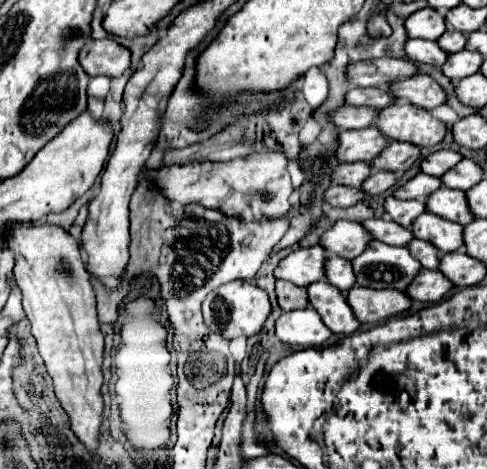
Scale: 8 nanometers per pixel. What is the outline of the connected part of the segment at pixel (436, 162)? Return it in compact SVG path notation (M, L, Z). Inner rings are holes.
M438 150L434 154L430 154L428 158L424 158L420 162L420 170L424 174L430 174L430 176L442 176L444 172L448 172L452 166L456 166L456 162L460 162L462 156L454 150Z

